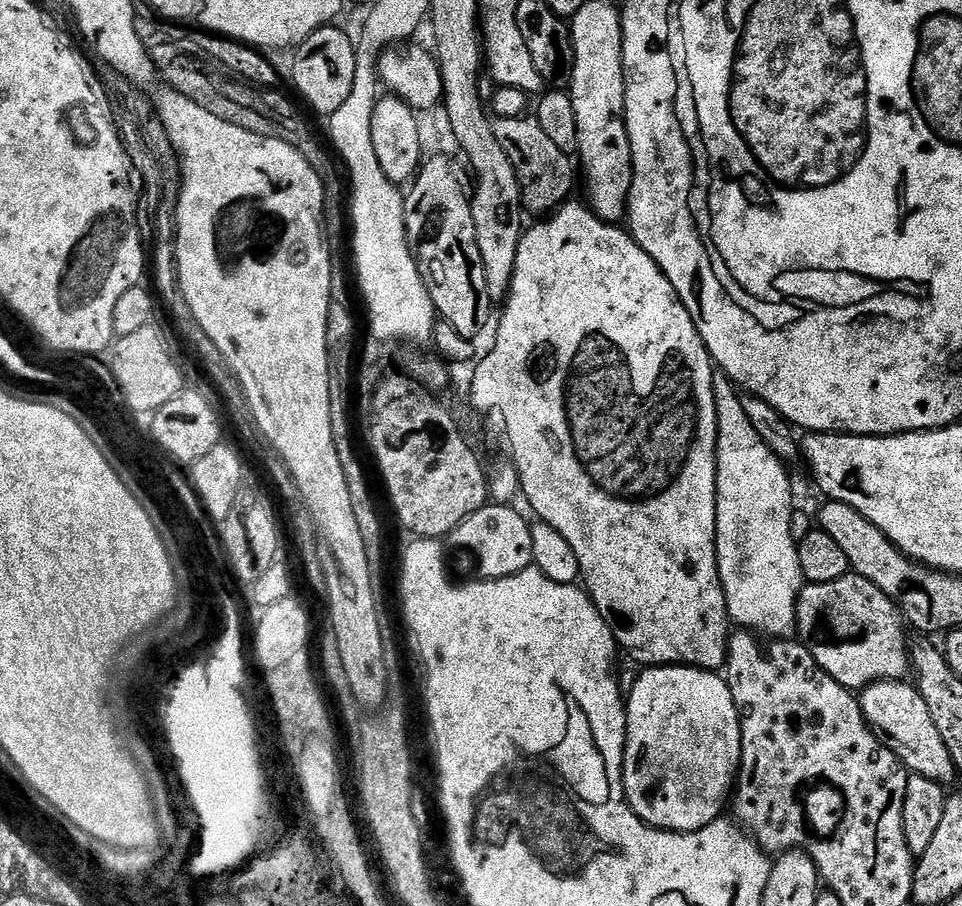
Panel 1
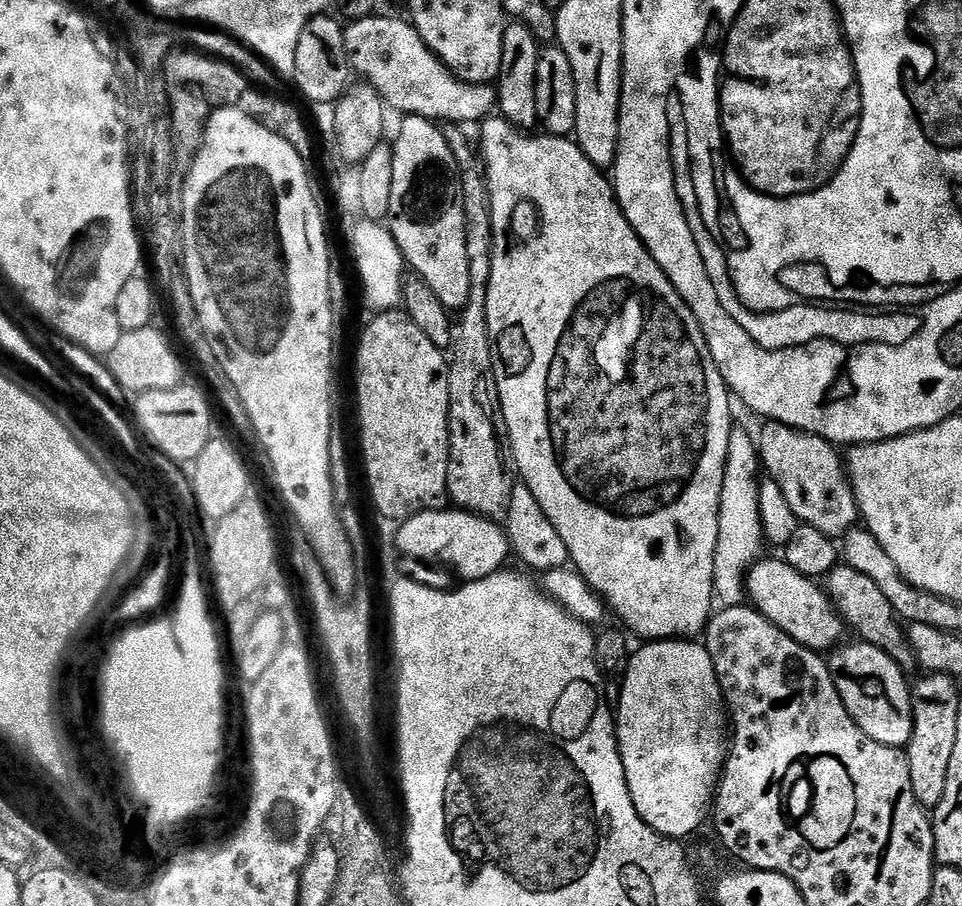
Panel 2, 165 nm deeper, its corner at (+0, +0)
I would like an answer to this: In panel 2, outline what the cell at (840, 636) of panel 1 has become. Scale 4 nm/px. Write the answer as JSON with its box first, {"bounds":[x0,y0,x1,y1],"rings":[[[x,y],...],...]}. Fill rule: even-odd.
{"bounds":[746,558,846,654],"rings":[[[761,558],[746,573],[746,596],[760,612],[790,639],[821,654],[835,649],[846,633],[844,619],[836,611],[827,592],[813,577],[798,574],[784,559]],[[840,640],[840,641],[839,641]],[[828,648],[828,649],[827,649]]]}

